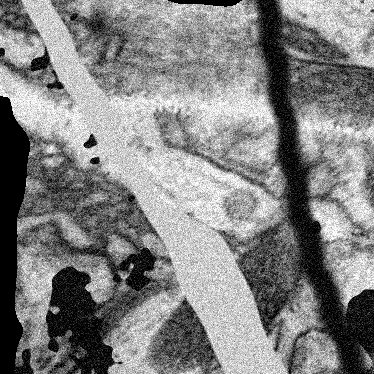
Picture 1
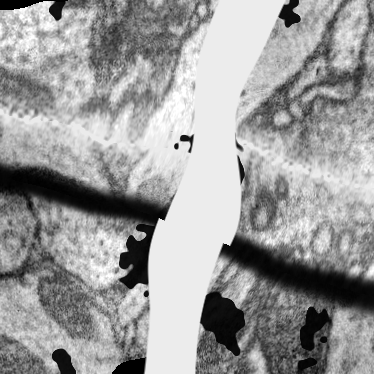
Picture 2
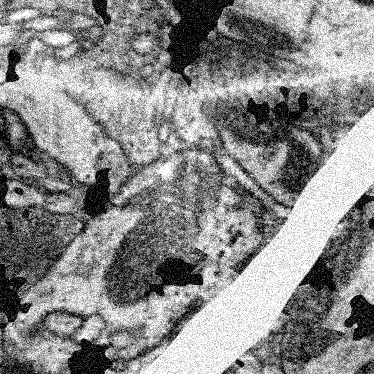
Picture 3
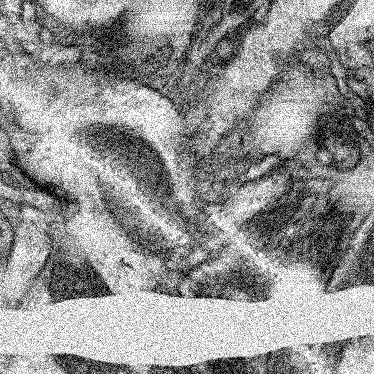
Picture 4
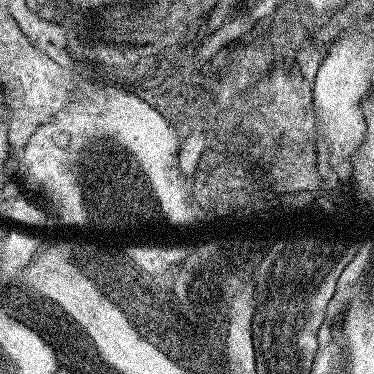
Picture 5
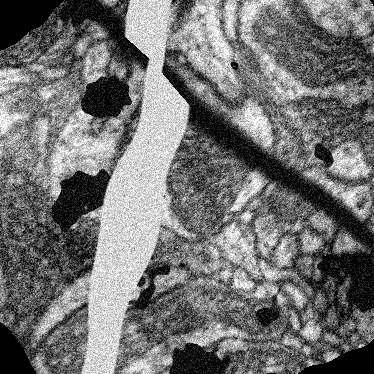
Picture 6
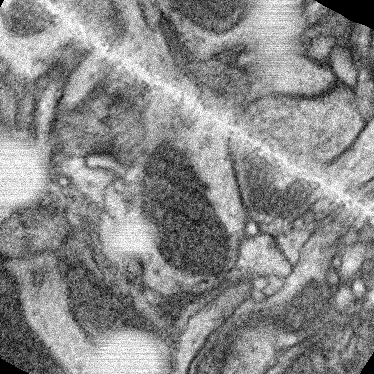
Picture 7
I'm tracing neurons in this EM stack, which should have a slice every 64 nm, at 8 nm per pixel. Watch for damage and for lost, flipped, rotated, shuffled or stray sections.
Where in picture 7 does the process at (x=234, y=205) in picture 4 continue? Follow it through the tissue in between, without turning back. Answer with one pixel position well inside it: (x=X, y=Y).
(x=257, y=256)

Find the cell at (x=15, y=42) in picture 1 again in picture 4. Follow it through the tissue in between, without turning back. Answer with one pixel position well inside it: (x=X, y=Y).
(x=360, y=18)

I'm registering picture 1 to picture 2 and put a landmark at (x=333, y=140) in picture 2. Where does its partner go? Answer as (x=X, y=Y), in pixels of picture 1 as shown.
(x=172, y=38)

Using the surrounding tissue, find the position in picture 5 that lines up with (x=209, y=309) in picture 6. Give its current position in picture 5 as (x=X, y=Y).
(x=308, y=264)

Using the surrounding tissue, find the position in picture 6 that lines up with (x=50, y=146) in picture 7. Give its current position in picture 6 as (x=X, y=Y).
(x=95, y=35)

